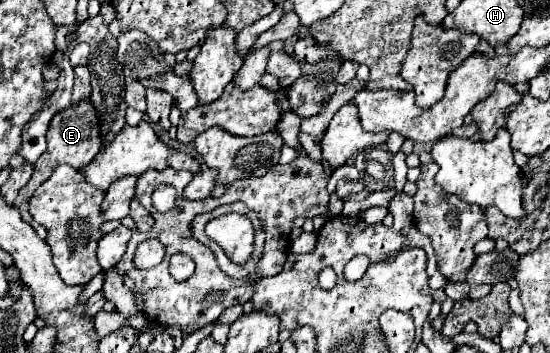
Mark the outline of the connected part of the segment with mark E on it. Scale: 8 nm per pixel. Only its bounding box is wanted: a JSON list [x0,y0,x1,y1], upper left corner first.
[18,100,104,238]

